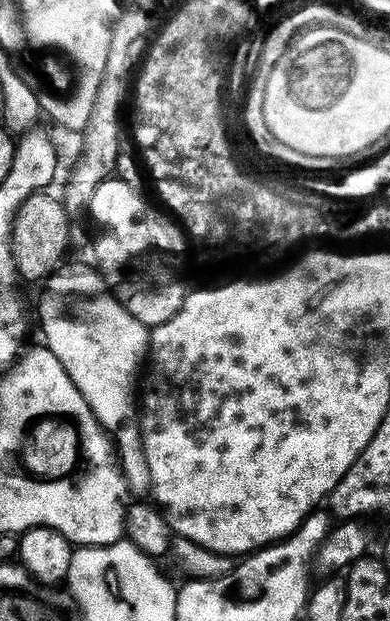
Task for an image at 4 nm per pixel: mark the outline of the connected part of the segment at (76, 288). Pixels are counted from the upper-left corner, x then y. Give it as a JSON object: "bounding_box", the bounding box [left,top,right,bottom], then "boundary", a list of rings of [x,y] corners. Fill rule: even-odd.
{"bounding_box":[40,269,150,496],"boundary":[[[95,269],[92,270],[72,270],[69,274],[65,272],[57,272],[47,279],[46,287],[48,291],[40,298],[40,326],[44,329],[43,341],[46,343],[49,350],[54,352],[54,356],[58,356],[58,360],[62,364],[62,368],[66,368],[66,376],[70,376],[70,380],[74,380],[74,388],[78,388],[78,392],[82,392],[82,396],[86,400],[86,404],[92,410],[92,415],[100,421],[101,426],[114,439],[115,453],[118,455],[119,465],[122,467],[122,473],[125,482],[128,483],[131,493],[136,496],[144,496],[149,493],[150,483],[148,481],[148,465],[144,456],[144,449],[141,446],[140,427],[138,425],[138,378],[136,382],[136,373],[141,373],[142,367],[146,362],[146,355],[150,350],[150,330],[141,324],[134,316],[130,316],[130,312],[126,312],[126,308],[112,293],[107,282]]]}

